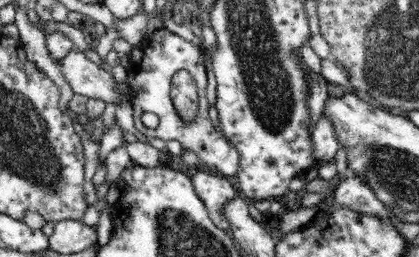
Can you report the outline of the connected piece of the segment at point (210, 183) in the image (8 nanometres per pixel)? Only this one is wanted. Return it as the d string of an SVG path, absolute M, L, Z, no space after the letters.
M198 171L191 180L196 193L201 198L201 204L204 202L207 206L211 220L219 228L231 233L227 217L221 207L236 197L233 184L224 175L212 175L203 171Z

